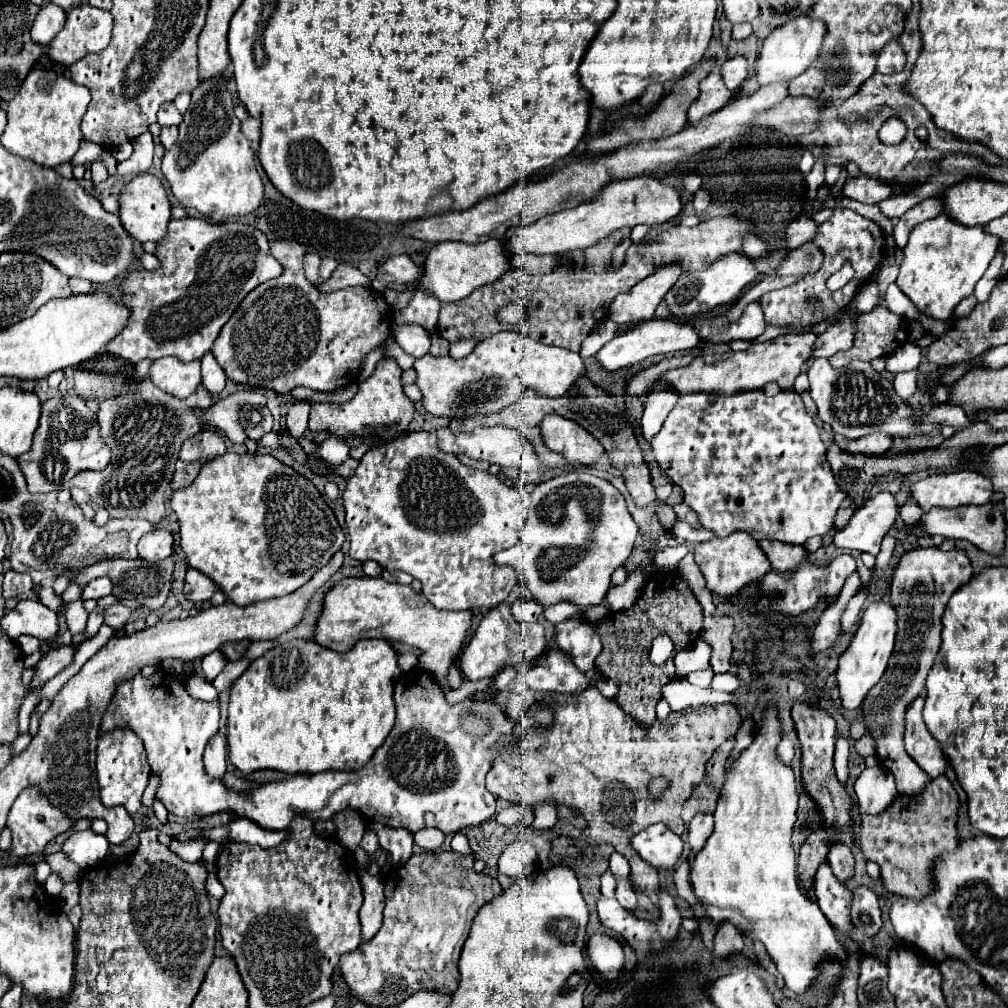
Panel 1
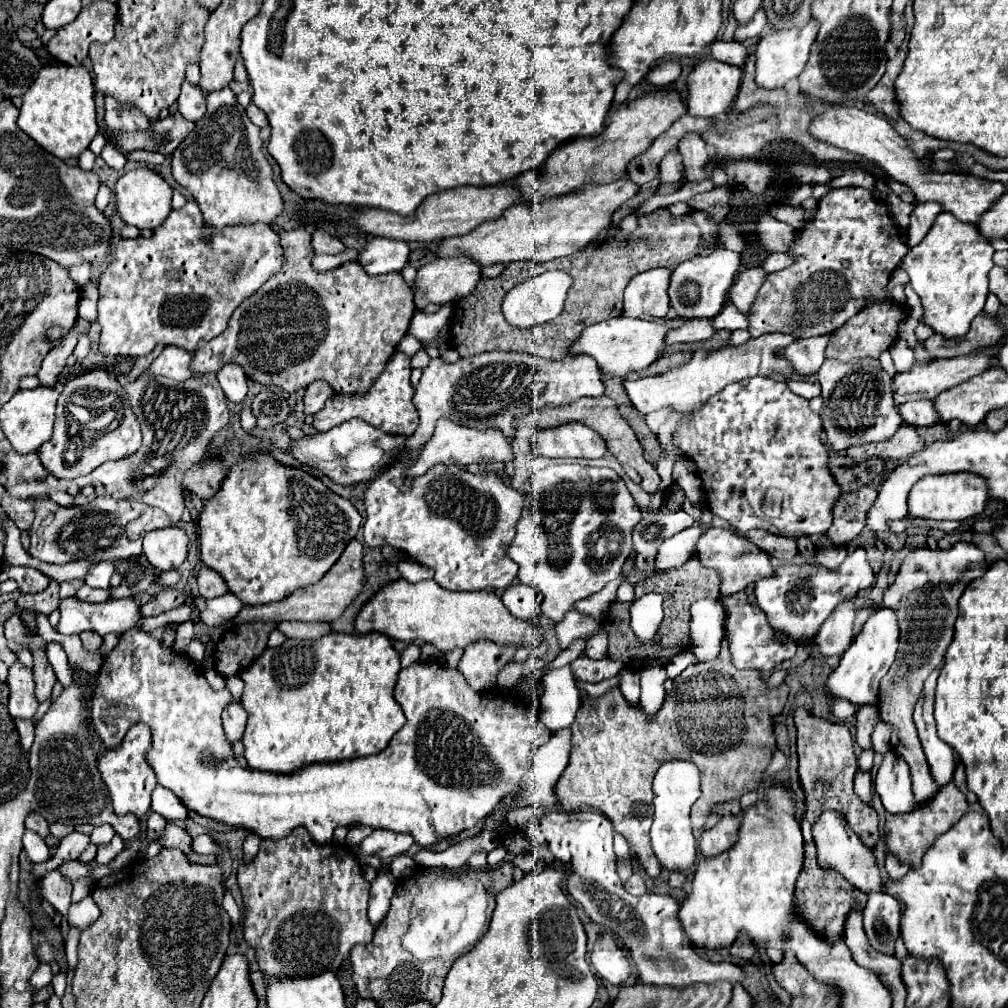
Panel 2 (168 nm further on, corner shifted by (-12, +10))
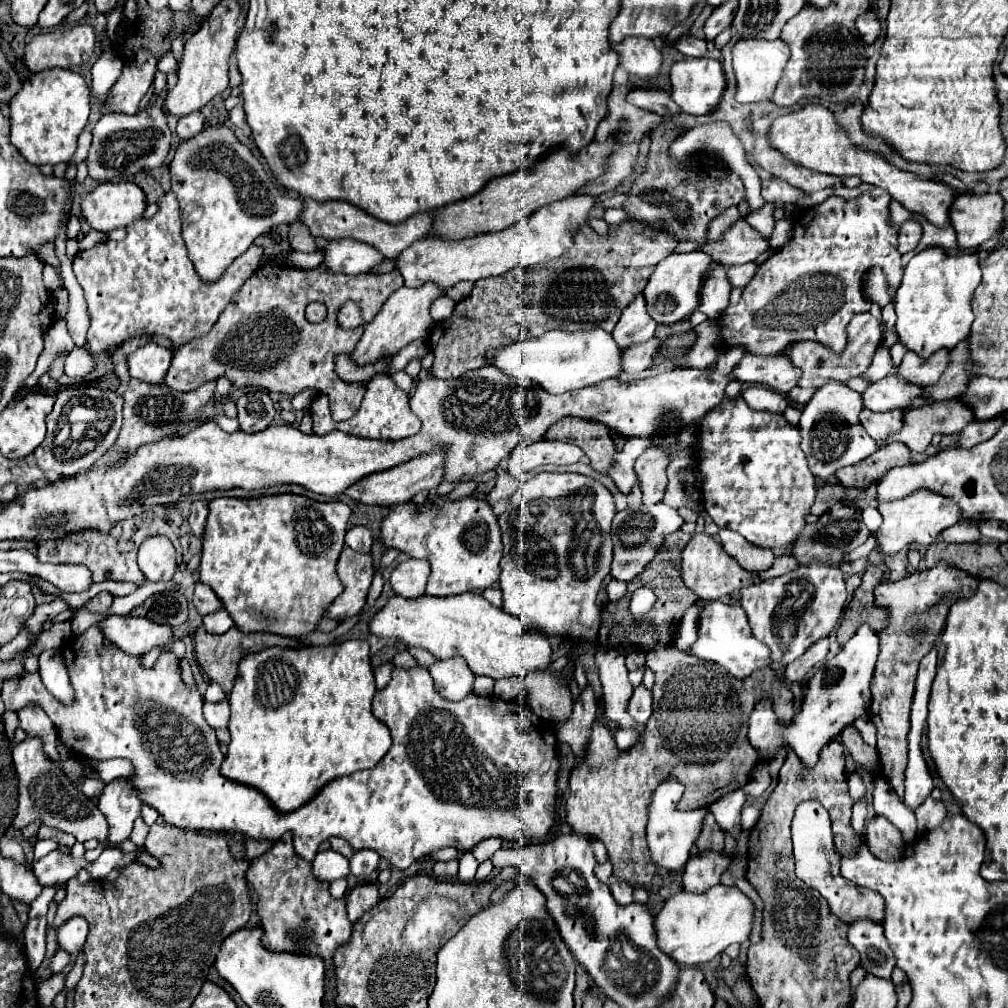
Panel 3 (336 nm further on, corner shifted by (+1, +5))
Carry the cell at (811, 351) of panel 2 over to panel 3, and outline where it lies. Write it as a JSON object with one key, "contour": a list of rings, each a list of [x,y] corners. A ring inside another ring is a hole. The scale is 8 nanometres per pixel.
{"contour":[[[746,353],[730,375],[734,381],[760,383],[782,395],[798,383],[798,369],[794,369],[784,355],[754,357],[752,353]]]}

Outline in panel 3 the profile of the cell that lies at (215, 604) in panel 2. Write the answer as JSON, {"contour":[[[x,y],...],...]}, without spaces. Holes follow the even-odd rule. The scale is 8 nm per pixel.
{"contour":[[[220,609],[220,611],[204,617],[204,627],[206,627],[206,631],[212,633],[212,635],[224,635],[232,625],[234,625],[234,623],[232,623],[230,615],[228,615],[224,609]]]}

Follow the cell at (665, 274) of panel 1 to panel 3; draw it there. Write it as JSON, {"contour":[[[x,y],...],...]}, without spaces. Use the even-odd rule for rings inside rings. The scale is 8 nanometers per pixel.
{"contour":[[[638,295],[624,311],[620,321],[616,323],[612,337],[620,349],[626,349],[634,343],[644,343],[654,337],[656,321],[646,313],[646,301]]]}

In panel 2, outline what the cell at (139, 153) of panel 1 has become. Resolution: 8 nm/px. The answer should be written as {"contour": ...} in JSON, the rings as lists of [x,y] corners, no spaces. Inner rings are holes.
{"contour":[[[101,184],[95,199],[95,206],[97,206],[99,210],[104,211],[112,197],[113,192],[105,184]]]}

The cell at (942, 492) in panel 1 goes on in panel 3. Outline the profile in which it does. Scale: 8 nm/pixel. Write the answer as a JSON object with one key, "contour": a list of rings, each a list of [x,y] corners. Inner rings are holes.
{"contour":[[[918,491],[904,499],[882,503],[882,505],[878,505],[878,511],[884,521],[882,521],[880,529],[874,533],[874,537],[878,539],[880,549],[886,555],[896,555],[898,551],[904,549],[904,545],[910,545],[910,543],[932,545],[944,529],[952,527],[958,521],[958,505],[954,505],[952,501],[946,501],[944,497],[938,497],[938,493],[930,493],[930,491]]]}

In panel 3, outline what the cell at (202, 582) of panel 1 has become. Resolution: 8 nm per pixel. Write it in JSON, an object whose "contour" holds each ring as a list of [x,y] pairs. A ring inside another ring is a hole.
{"contour":[[[196,583],[196,589],[194,589],[194,607],[198,609],[200,615],[210,615],[210,613],[222,609],[222,601],[218,599],[218,595],[208,585]]]}

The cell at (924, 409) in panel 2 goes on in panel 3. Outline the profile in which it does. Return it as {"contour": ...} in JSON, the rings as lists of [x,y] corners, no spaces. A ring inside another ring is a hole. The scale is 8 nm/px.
{"contour":[[[868,409],[860,411],[860,423],[868,431],[868,435],[876,441],[886,439],[890,433],[896,433],[902,427],[902,411],[884,411],[884,413],[874,413]]]}

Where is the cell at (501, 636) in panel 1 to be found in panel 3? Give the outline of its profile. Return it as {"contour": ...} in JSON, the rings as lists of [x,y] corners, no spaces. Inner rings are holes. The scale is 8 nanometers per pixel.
{"contour":[[[452,657],[446,661],[434,661],[428,667],[428,671],[434,679],[436,691],[446,699],[458,701],[466,697],[468,693],[472,693],[474,675],[470,673],[470,667],[466,665],[466,661],[462,661],[460,657]]]}

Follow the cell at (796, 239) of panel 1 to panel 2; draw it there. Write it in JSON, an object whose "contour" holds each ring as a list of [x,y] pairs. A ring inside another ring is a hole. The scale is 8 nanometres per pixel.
{"contour":[[[765,214],[759,220],[757,234],[759,234],[759,242],[761,242],[761,246],[765,250],[769,250],[769,252],[785,252],[795,244],[799,232],[795,228],[791,228],[789,224],[779,222],[773,216]]]}

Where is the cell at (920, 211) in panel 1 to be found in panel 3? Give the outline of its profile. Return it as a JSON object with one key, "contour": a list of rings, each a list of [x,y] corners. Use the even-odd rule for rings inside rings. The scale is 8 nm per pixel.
{"contour":[[[906,221],[900,227],[900,237],[898,237],[898,253],[904,255],[908,251],[914,251],[916,245],[920,243],[922,237],[922,227],[916,221]]]}

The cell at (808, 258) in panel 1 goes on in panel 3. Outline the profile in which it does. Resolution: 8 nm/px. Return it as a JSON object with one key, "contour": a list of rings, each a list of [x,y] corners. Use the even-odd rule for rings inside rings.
{"contour":[[[746,263],[746,265],[730,267],[730,269],[726,271],[726,275],[728,275],[728,279],[730,279],[730,285],[732,285],[732,287],[746,287],[748,281],[754,277],[754,273],[756,273],[758,267],[760,267],[758,263]]]}

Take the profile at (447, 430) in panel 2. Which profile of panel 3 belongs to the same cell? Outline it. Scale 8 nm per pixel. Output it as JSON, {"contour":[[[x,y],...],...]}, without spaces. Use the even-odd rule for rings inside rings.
{"contour":[[[426,453],[422,457],[414,457],[410,463],[402,463],[394,469],[372,473],[350,485],[344,495],[348,495],[352,501],[364,503],[364,505],[400,505],[410,501],[418,491],[422,489],[436,489],[442,483],[442,453]]]}

